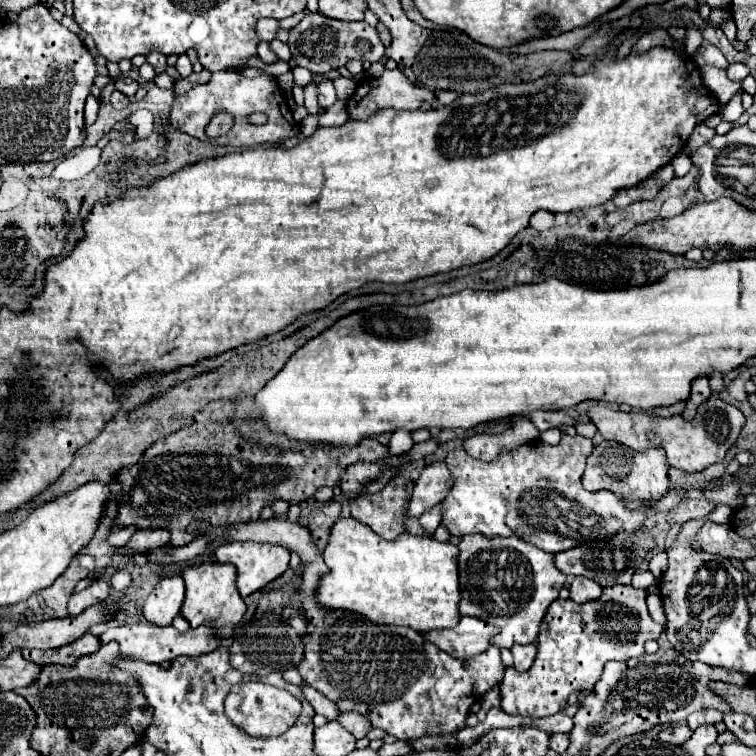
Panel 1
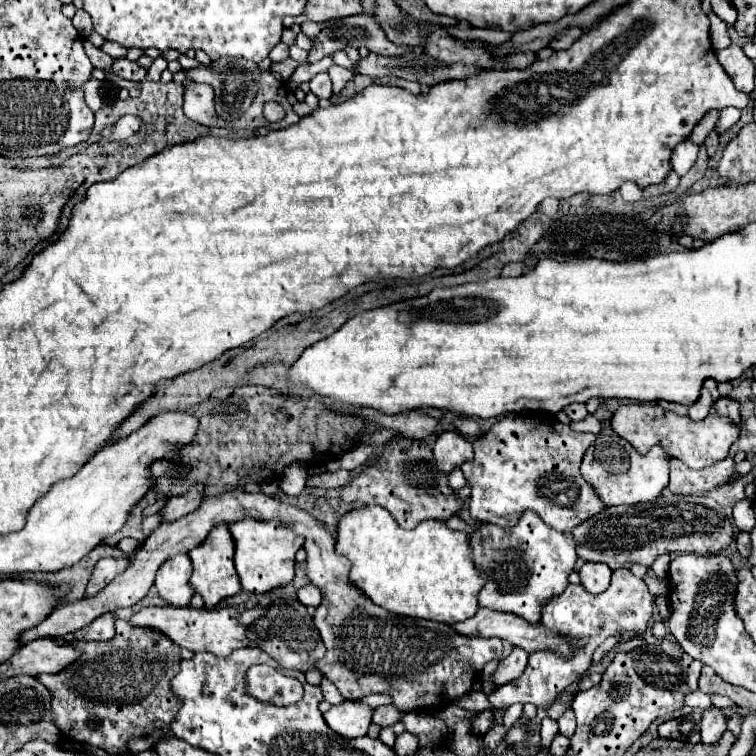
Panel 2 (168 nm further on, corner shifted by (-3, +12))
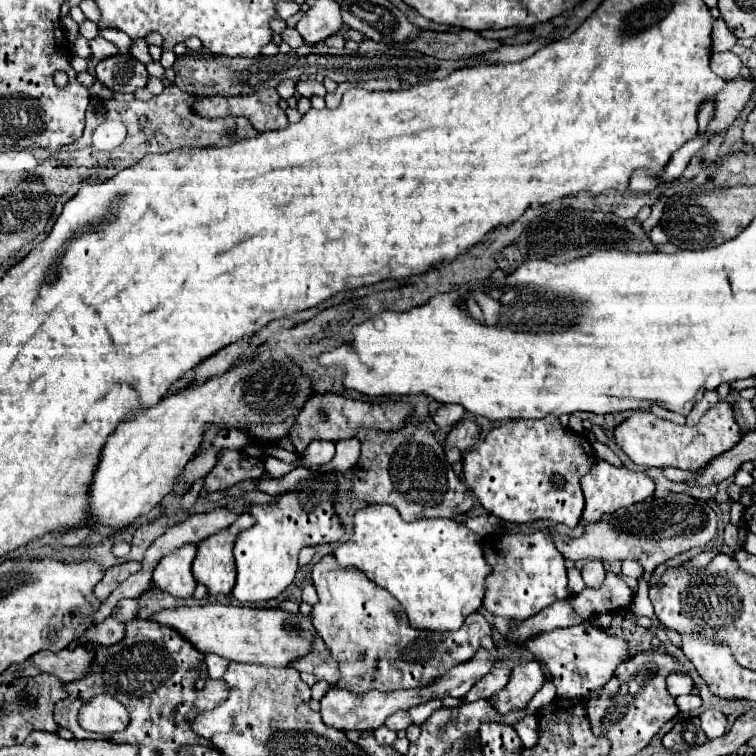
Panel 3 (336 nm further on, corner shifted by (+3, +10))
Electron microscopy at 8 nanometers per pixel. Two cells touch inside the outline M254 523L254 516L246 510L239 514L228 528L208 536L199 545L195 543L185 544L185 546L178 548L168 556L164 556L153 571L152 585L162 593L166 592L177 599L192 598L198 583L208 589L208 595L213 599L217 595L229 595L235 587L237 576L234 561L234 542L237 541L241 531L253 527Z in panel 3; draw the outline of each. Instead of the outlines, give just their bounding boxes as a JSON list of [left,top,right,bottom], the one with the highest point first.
[[192,510,254,599],[152,544,198,599]]

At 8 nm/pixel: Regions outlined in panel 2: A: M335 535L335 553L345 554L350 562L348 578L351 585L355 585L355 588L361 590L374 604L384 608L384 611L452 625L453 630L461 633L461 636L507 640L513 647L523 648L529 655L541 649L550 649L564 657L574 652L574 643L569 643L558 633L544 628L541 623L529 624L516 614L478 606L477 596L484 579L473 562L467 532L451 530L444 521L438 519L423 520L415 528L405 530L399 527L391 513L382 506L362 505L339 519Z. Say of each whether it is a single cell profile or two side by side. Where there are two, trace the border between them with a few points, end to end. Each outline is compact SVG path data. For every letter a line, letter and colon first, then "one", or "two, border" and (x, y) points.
A: two, border (479, 606), (468, 618), (457, 621), (452, 625)

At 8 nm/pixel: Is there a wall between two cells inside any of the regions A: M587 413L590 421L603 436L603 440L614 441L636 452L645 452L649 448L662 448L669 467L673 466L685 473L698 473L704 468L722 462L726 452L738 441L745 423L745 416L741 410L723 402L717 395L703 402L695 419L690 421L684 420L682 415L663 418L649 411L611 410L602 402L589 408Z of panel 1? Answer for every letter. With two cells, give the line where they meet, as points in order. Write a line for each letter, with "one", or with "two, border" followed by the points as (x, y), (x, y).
A: one

